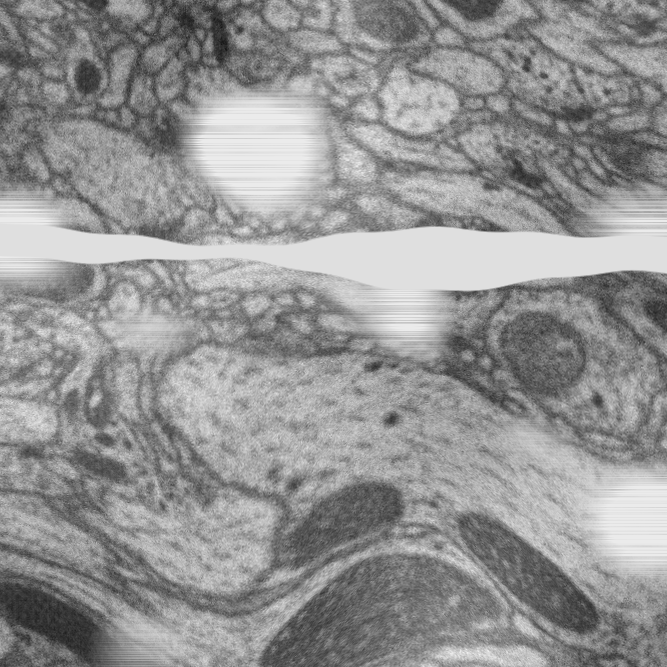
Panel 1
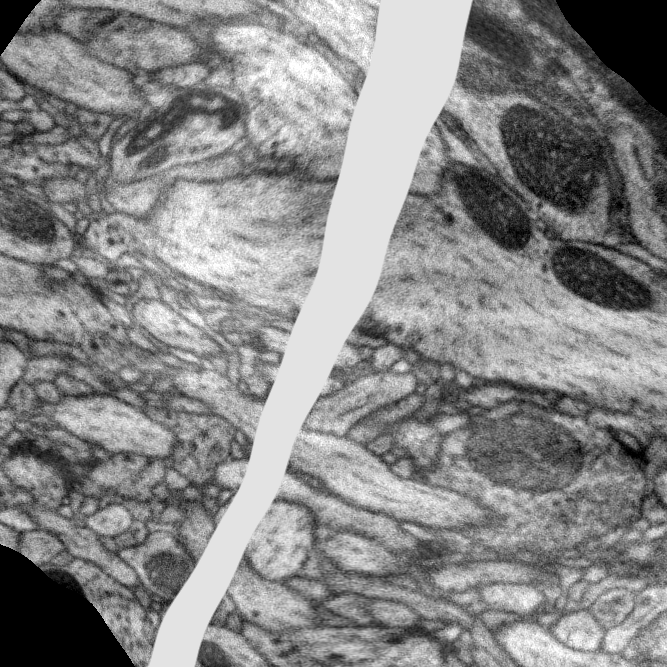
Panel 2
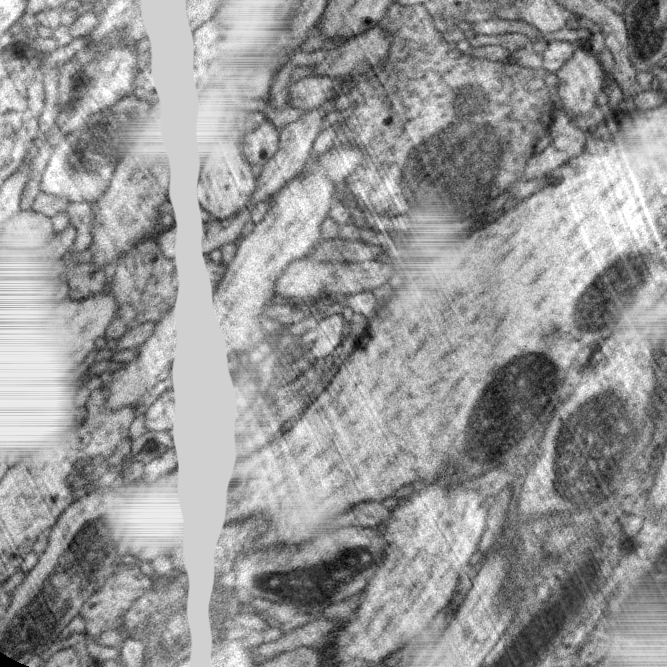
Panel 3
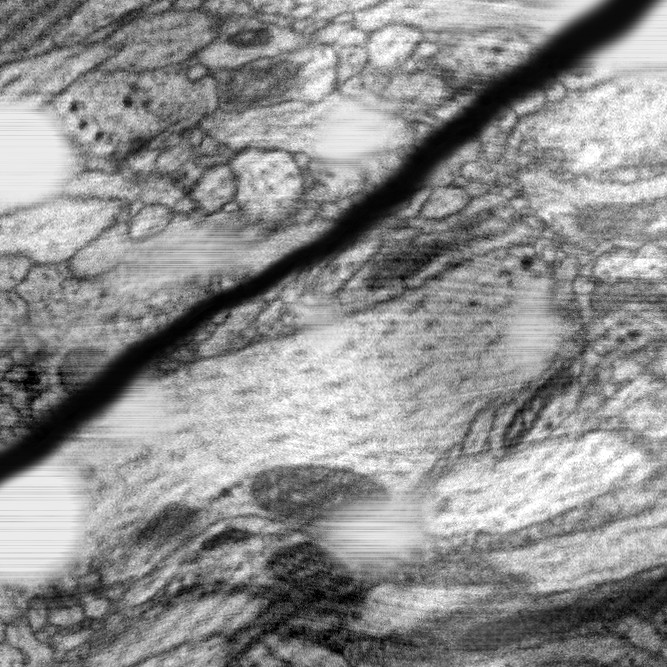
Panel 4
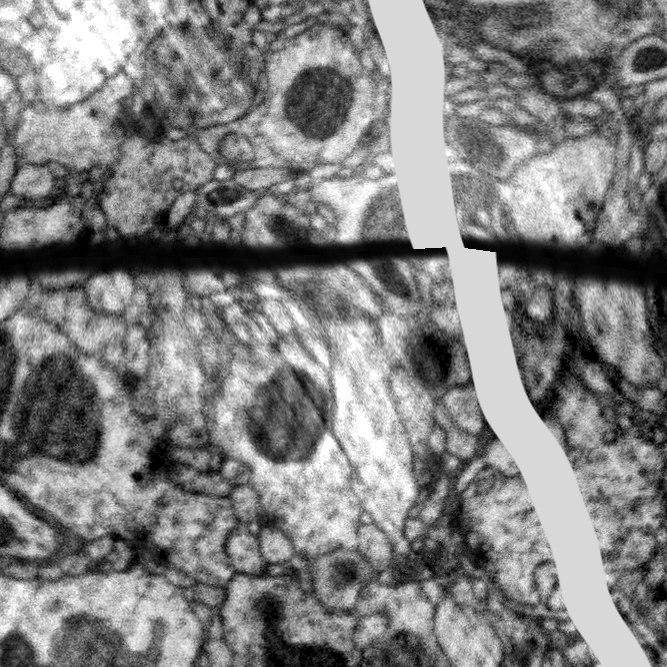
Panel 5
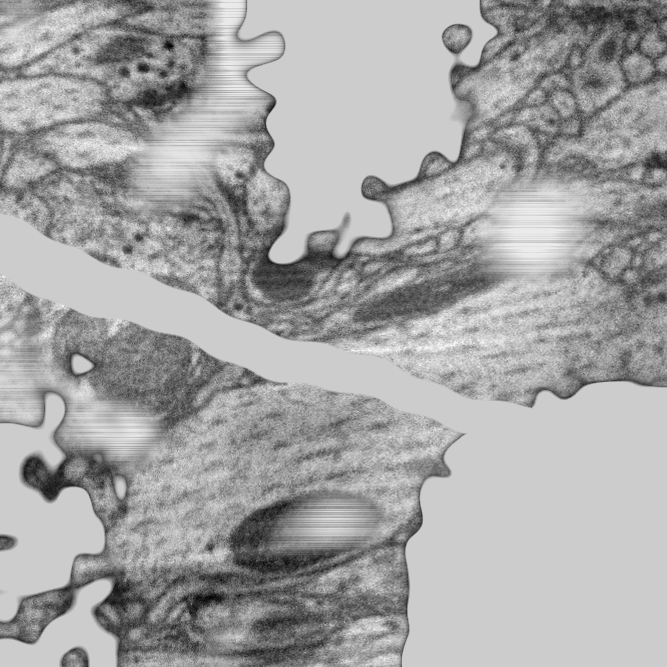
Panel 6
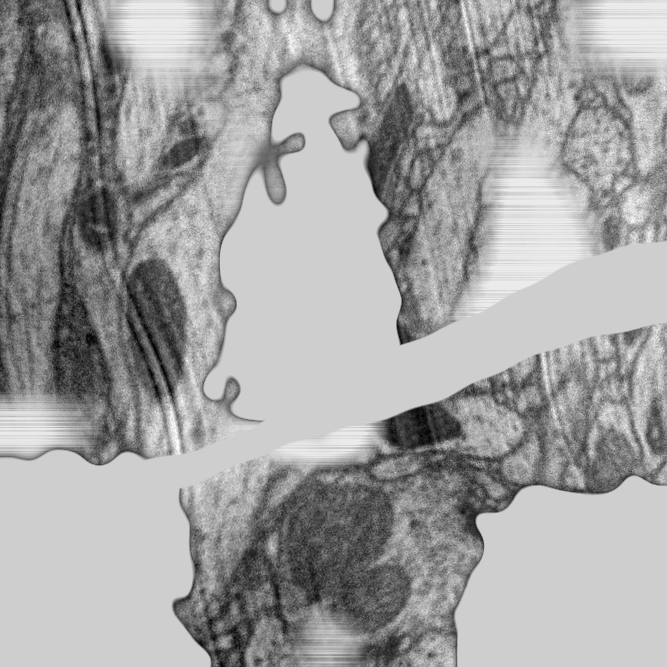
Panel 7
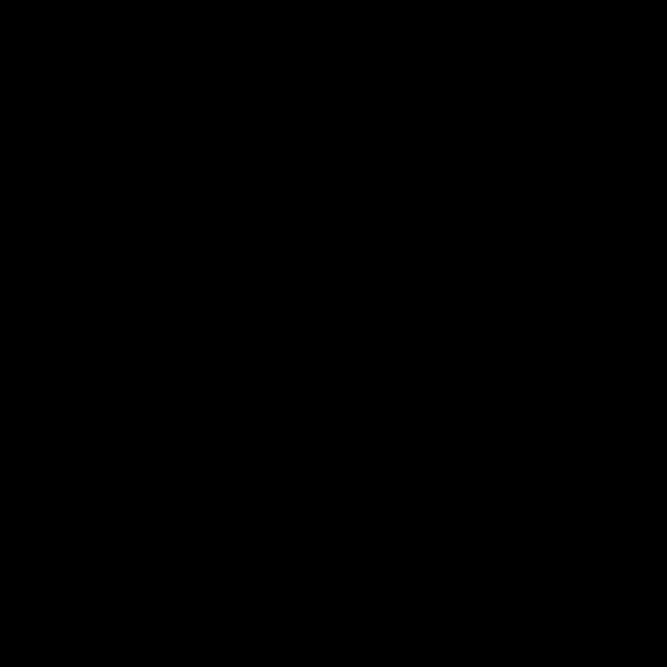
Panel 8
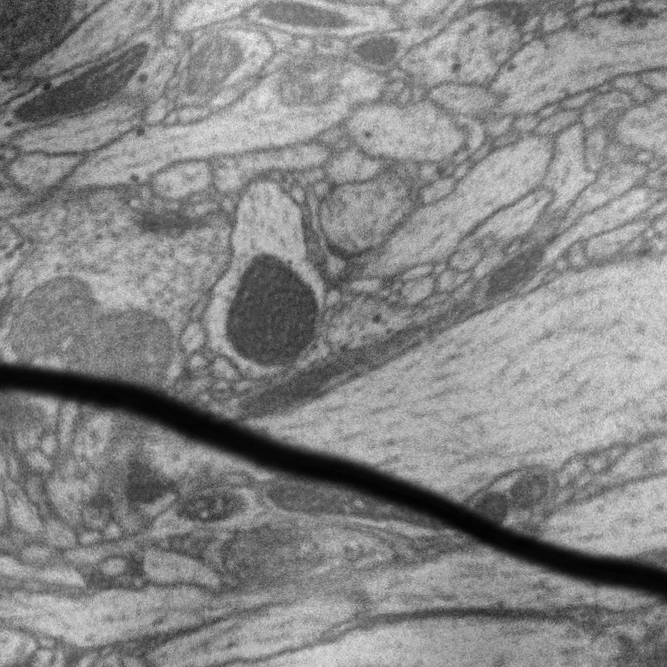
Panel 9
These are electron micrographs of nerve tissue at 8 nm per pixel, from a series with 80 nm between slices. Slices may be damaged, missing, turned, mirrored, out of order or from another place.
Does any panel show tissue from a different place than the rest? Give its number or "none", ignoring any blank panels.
5

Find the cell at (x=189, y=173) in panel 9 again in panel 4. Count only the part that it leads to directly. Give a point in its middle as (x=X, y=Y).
(x=145, y=222)

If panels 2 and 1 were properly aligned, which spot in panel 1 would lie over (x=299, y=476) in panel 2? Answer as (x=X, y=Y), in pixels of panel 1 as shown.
(x=398, y=162)

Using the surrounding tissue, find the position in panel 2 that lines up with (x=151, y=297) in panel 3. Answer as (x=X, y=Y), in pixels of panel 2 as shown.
(x=197, y=432)

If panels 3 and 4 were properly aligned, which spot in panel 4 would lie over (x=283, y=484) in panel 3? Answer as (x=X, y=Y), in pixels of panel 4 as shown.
(x=490, y=316)

